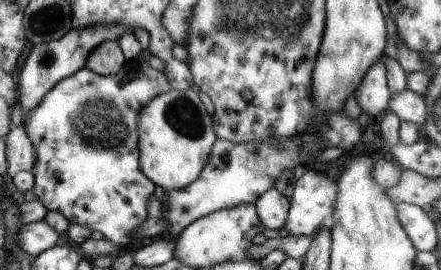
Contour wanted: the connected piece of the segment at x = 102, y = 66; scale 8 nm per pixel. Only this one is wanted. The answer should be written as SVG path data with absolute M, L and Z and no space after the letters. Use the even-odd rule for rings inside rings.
M117 40L107 41L97 46L92 51L87 61L87 66L91 71L102 75L115 75L119 70L123 69L125 62L123 50Z

